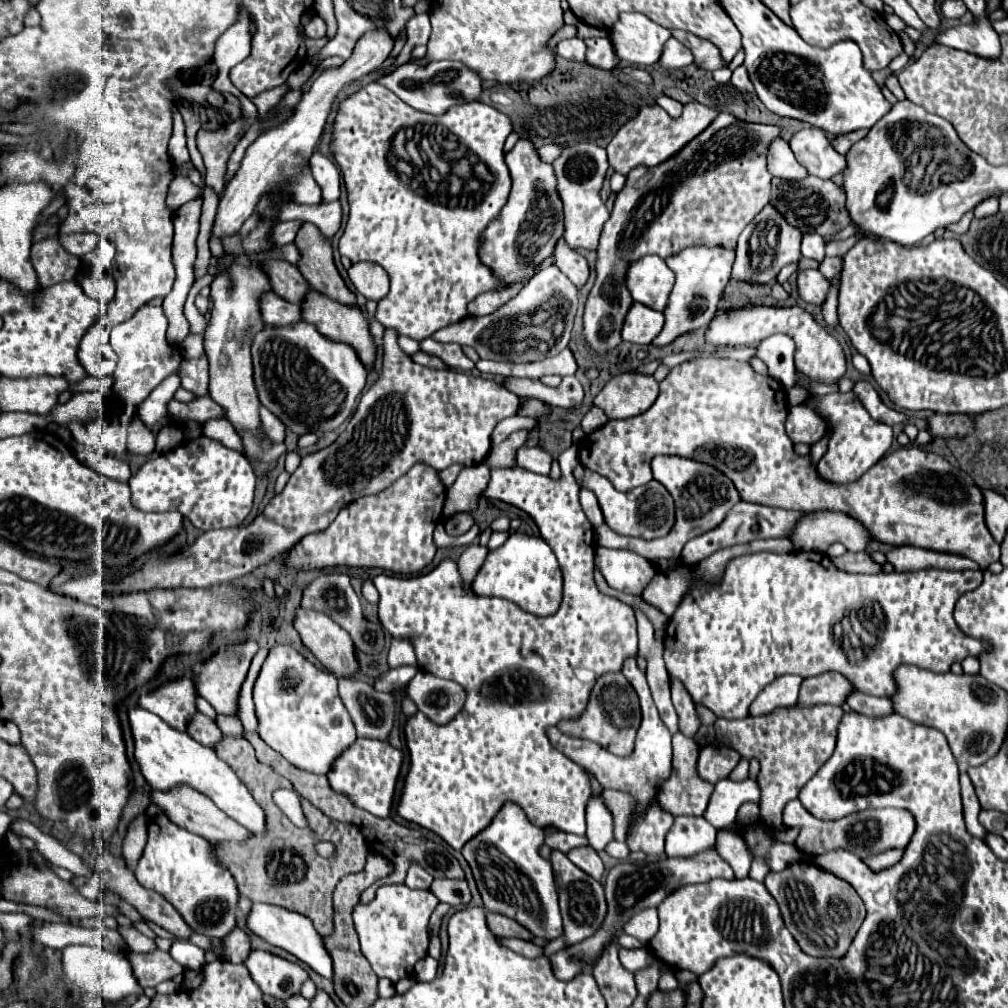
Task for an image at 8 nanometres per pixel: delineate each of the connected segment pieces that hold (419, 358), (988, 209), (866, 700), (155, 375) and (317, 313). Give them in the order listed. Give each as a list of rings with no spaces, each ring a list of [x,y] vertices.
[[[417,352],[417,354],[413,354],[411,360],[417,362],[417,364],[421,364],[421,366],[429,366],[429,368],[445,368],[445,364],[443,364],[439,358],[435,360],[433,356],[429,356],[429,354],[425,354],[425,352]]]
[[[989,196],[989,200],[983,200],[979,204],[979,208],[975,208],[975,216],[977,218],[983,218],[983,216],[989,216],[989,214],[995,214],[999,210],[999,198],[997,196]]]
[[[853,690],[845,702],[851,706],[851,710],[855,712],[863,712],[867,716],[885,716],[885,714],[893,714],[893,704],[887,698],[877,698],[877,696],[869,696],[863,692]]]
[[[143,306],[135,312],[133,318],[129,318],[127,322],[117,324],[115,334],[111,334],[111,346],[117,352],[117,366],[119,366],[119,374],[114,379],[104,378],[98,379],[87,376],[81,382],[73,384],[71,392],[92,392],[100,389],[111,389],[117,398],[121,398],[125,404],[141,404],[147,394],[163,380],[167,378],[171,372],[175,372],[175,368],[181,362],[181,352],[175,350],[167,338],[167,318],[163,314],[163,310],[159,306]]]
[[[309,290],[305,300],[301,302],[301,316],[305,322],[309,324],[315,324],[317,330],[321,334],[325,334],[327,338],[333,338],[333,340],[339,340],[339,342],[347,342],[351,344],[361,362],[367,366],[367,370],[371,372],[373,370],[373,362],[375,362],[375,344],[373,344],[373,338],[369,334],[369,324],[363,316],[363,312],[359,310],[359,306],[349,306],[349,304],[341,304],[337,300],[331,300],[329,296],[317,292],[317,290]]]

